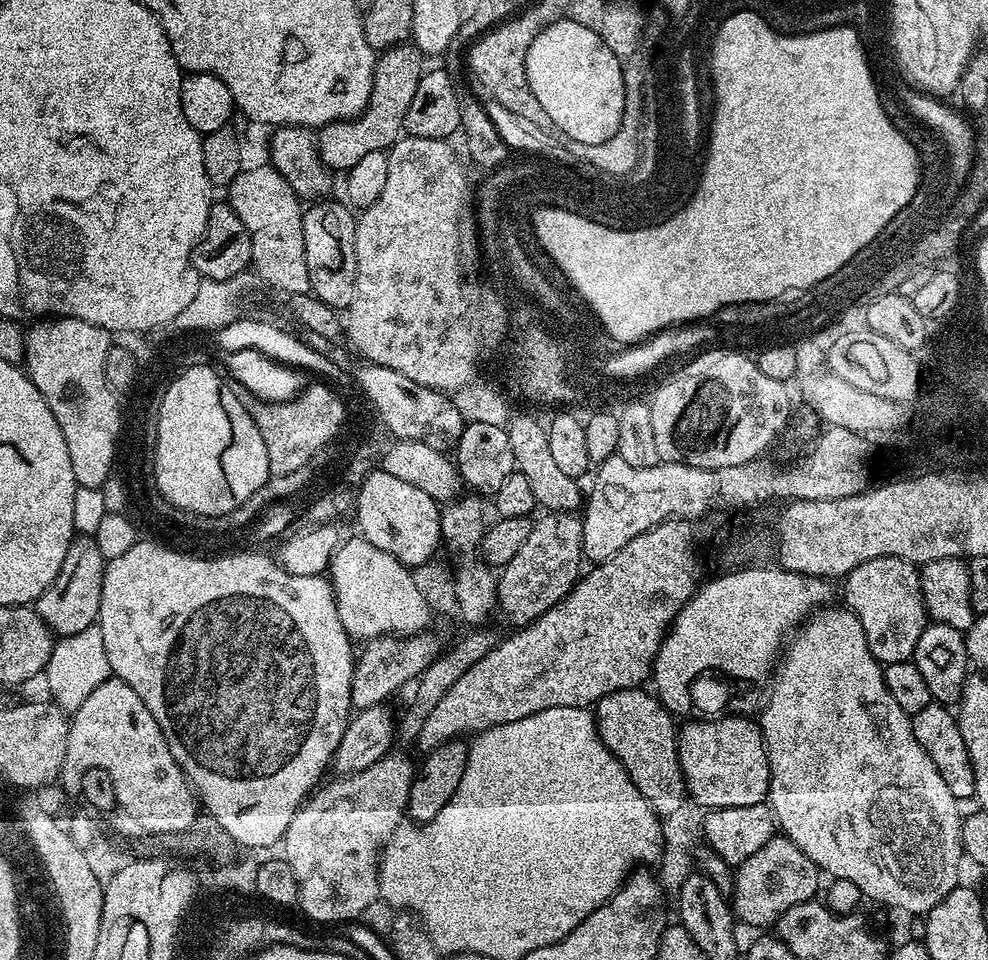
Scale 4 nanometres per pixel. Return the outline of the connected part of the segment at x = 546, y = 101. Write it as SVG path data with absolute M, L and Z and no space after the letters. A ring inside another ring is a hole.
M554 20L538 33L537 37L530 43L529 52L525 56L525 74L530 82L530 90L534 90L534 98L538 98L542 110L546 110L546 114L550 114L550 119L555 126L565 131L575 141L604 140L604 136L608 136L608 132L612 132L612 128L616 128L616 120L620 120L620 68L616 68L615 54L610 50L610 46L606 46L604 38L594 34L594 30L582 26L579 21Z

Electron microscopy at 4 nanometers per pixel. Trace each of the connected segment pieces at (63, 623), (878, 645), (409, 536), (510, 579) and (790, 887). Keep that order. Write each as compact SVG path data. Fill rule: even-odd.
M73 535L66 550L66 558L62 558L62 570L58 570L54 582L34 602L42 622L46 622L46 626L57 637L73 636L99 621L105 563L106 554L98 550L91 535Z
M879 556L870 558L865 572L868 572L865 576L860 570L851 573L846 604L862 622L870 654L874 654L881 665L911 660L914 646L918 646L918 638L930 620L924 611L917 565L897 556Z
M383 470L369 471L364 479L364 484L357 494L354 517L360 523L359 535L365 540L369 540L378 550L386 550L398 562L409 566L419 566L429 563L436 552L436 547L441 547L442 535L440 532L441 505L430 498L430 494L422 494L418 486L410 486L410 482L402 482L402 478L394 478L394 474Z
M549 512L543 513L533 521L531 532L526 542L522 544L518 553L506 565L503 565L501 573L497 577L496 599L499 611L516 626L523 626L536 620L552 605L556 605L568 593L579 579L583 558L584 523L583 519L573 512Z
M774 834L766 846L749 851L740 865L735 865L730 903L735 919L741 925L749 924L756 930L764 930L775 925L776 920L790 906L798 906L802 902L813 899L817 895L816 887L822 881L821 873L814 862L790 842L783 834Z

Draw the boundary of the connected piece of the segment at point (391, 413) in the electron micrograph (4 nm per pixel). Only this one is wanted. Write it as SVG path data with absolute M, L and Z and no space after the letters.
M365 363L363 367L356 380L396 440L426 442L426 446L434 446L439 452L455 449L465 421L451 395L422 386L414 382L414 378L406 378L406 374L398 374L398 370L390 370L381 364Z

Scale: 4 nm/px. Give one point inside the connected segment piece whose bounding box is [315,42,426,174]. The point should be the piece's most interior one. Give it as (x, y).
(341, 145)

